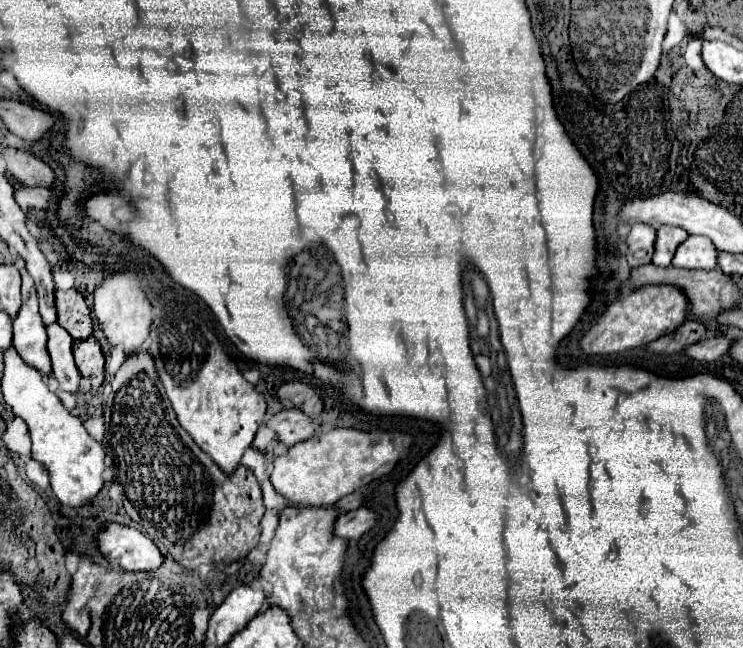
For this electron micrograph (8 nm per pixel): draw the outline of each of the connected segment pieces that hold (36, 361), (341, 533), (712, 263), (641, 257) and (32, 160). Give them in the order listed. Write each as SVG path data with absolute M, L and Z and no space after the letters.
M32 287L30 297L22 301L18 317L14 319L14 349L30 367L38 369L42 375L52 375L46 341L46 327L38 313L36 289Z
M360 507L356 511L342 513L336 521L336 535L344 539L360 539L364 533L368 533L378 523L378 515L366 507Z
M692 235L676 249L672 265L684 269L716 269L716 253L718 251L708 237Z
M632 225L628 237L626 237L626 261L630 267L648 265L652 261L654 253L654 241L656 241L656 229L650 225Z
M2 147L2 157L8 163L8 173L14 175L20 183L28 187L46 187L46 189L54 187L56 181L54 171L34 155L26 151Z

